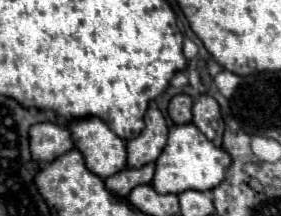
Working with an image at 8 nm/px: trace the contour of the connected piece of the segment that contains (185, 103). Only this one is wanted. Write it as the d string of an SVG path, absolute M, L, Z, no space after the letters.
M177 94L169 102L169 116L175 124L189 124L191 122L191 108L193 108L191 96Z

